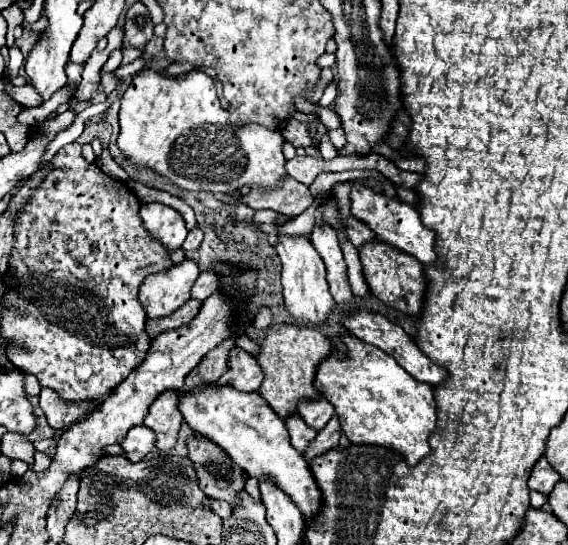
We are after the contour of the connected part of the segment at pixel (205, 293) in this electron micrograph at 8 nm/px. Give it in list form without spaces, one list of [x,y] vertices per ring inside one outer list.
[[[212,270],[200,272],[200,276],[196,278],[194,286],[192,286],[192,298],[204,302],[210,294],[214,294],[218,288],[218,276]]]

